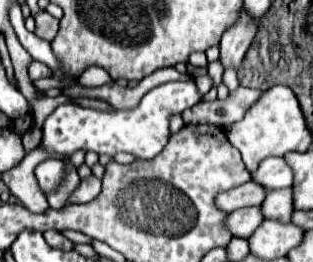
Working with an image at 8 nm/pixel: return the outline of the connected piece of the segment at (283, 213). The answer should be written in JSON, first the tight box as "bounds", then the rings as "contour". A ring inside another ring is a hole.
{"bounds":[263,189,293,223],"contour":[[[277,189],[277,191],[269,191],[263,205],[263,215],[267,219],[277,219],[283,223],[291,223],[291,215],[293,215],[293,189]]]}

